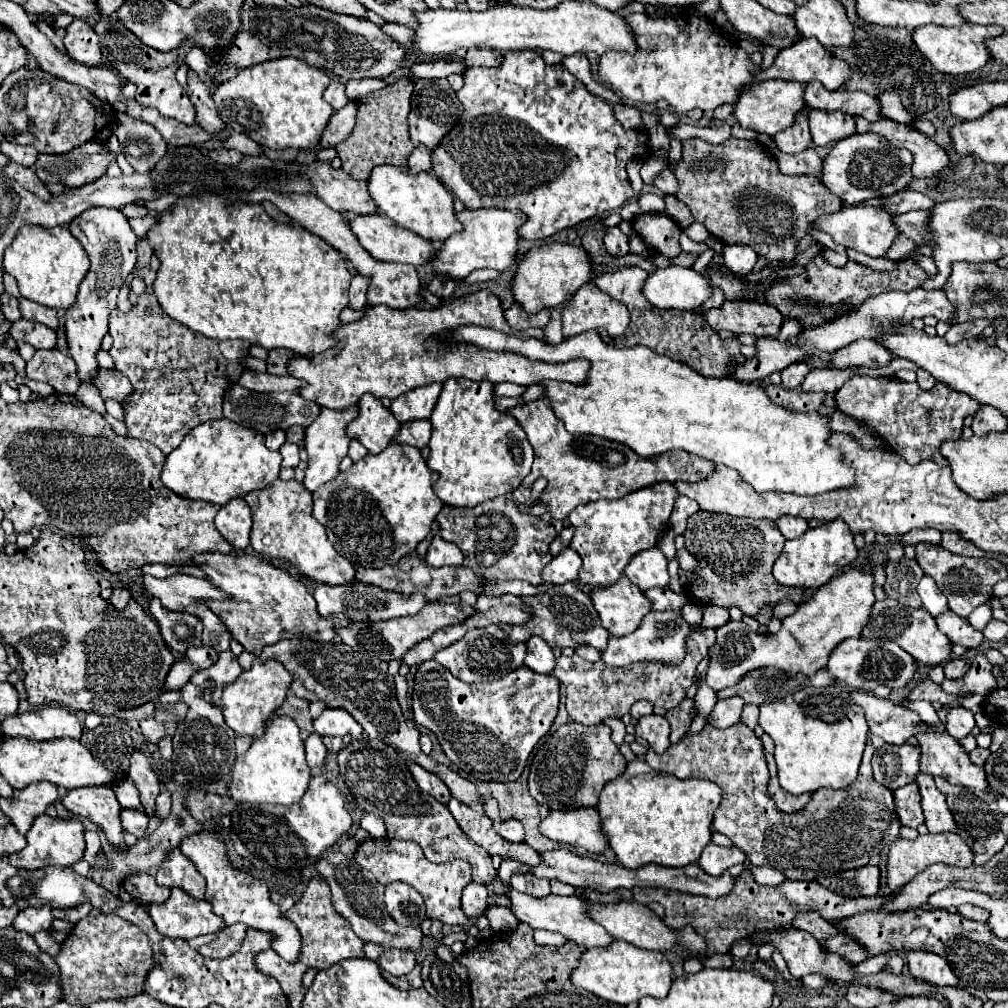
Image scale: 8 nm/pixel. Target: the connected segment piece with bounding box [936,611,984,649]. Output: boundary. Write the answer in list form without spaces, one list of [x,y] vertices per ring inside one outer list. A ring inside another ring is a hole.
[[[946,611],[946,613],[938,615],[936,623],[938,623],[938,629],[942,629],[942,633],[946,633],[952,639],[952,643],[958,643],[958,645],[962,645],[966,649],[976,649],[976,647],[980,647],[984,643],[982,631],[972,629],[968,619],[958,617],[952,611]]]

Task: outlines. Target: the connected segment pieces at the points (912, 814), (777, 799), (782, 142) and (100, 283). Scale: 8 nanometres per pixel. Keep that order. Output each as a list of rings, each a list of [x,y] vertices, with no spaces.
[[[914,781],[894,791],[894,803],[896,803],[896,813],[902,825],[916,829],[918,825],[924,823],[924,815],[920,807],[920,789]]]
[[[776,777],[770,779],[768,791],[770,791],[774,803],[778,805],[778,809],[784,811],[784,813],[798,813],[798,811],[802,811],[802,809],[808,805],[810,797],[812,797],[810,793],[804,793],[804,795],[792,795],[792,793],[786,793],[786,791],[780,787],[780,783],[778,783]]]
[[[804,107],[796,115],[794,125],[790,125],[788,129],[780,131],[774,137],[774,143],[778,145],[780,151],[784,151],[784,153],[800,153],[800,151],[810,147],[812,135],[810,135],[810,127],[808,127],[808,113],[810,113],[810,107]]]
[[[90,207],[86,213],[78,215],[68,225],[68,229],[82,243],[82,247],[86,249],[86,253],[90,257],[90,269],[80,283],[76,303],[72,307],[68,307],[66,315],[64,315],[70,355],[78,365],[80,379],[90,381],[92,375],[98,371],[96,351],[100,349],[102,337],[108,331],[108,315],[110,315],[110,311],[116,309],[118,291],[134,269],[138,237],[134,235],[128,219],[122,215],[122,211],[114,209],[114,207]]]

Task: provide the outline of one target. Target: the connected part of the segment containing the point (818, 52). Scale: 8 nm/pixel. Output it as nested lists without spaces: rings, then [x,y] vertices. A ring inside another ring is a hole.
[[[800,39],[792,47],[782,49],[776,55],[776,61],[768,69],[760,69],[756,73],[756,81],[766,81],[766,79],[784,79],[784,81],[800,81],[800,83],[810,83],[810,81],[820,81],[826,89],[834,91],[838,89],[846,77],[850,75],[850,67],[842,61],[836,59],[828,49],[824,49],[818,39]]]

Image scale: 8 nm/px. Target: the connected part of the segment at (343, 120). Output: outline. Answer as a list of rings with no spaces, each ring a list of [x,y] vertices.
[[[348,103],[344,109],[336,111],[330,117],[318,145],[320,147],[334,147],[334,145],[342,143],[354,129],[354,117],[356,117],[356,105],[354,103]]]

